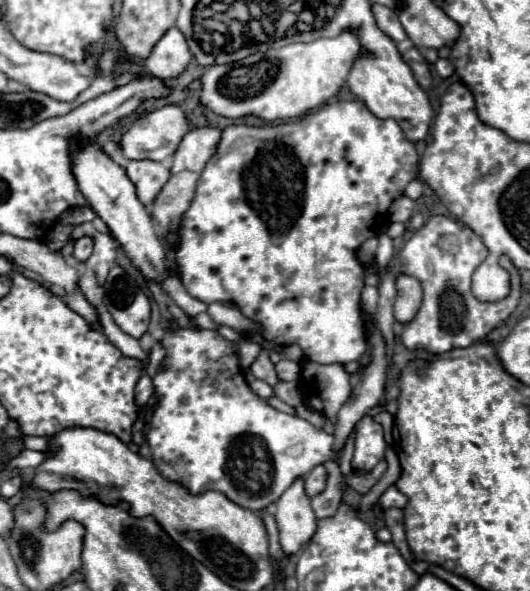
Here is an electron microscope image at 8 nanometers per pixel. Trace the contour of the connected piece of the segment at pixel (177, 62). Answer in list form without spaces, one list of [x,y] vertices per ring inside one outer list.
[[[172,27],[156,43],[152,55],[144,61],[144,67],[158,79],[174,79],[184,73],[190,61],[192,53],[186,45],[186,39],[176,27]]]

